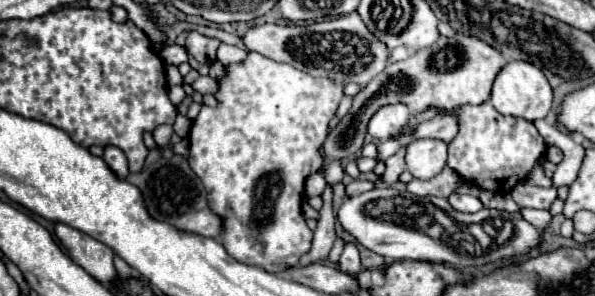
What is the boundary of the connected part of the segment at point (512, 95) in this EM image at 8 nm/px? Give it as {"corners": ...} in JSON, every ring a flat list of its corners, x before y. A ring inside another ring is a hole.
{"corners":[[507,63,507,67,501,69,493,83,493,93,491,93,491,103,501,115,511,115,527,121,537,121,545,119,551,113,553,107,553,91,543,75,543,71,531,63]]}

